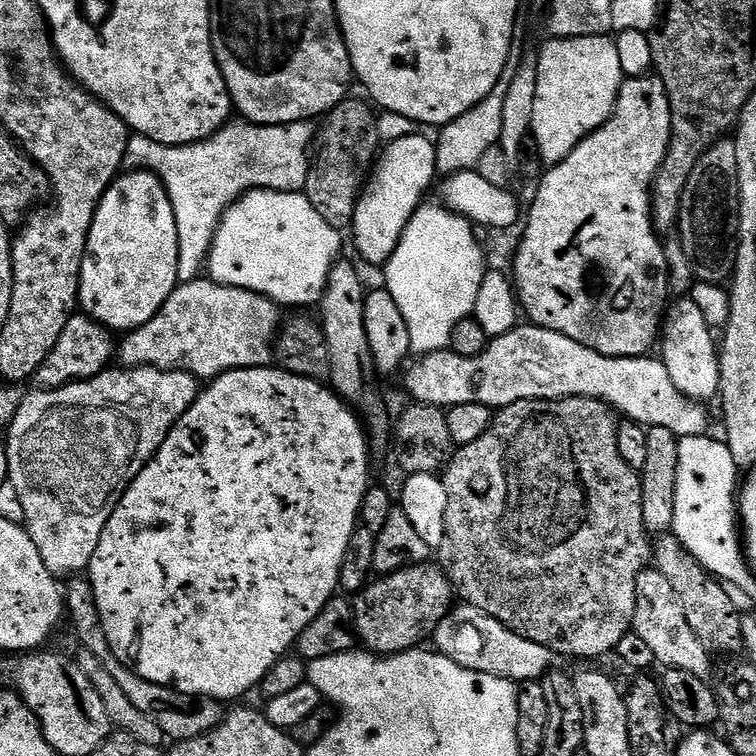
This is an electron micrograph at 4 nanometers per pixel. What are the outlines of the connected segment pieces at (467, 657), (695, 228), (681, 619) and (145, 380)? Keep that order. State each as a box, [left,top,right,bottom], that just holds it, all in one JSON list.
[[435,602,554,682],[679,138,738,284],[631,570,713,680],[6,366,202,578]]

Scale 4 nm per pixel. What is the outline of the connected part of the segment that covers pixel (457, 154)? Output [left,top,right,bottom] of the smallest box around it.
[436,52,521,175]

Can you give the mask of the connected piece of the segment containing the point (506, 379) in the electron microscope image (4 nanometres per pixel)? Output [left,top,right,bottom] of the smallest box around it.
[408,322,709,438]

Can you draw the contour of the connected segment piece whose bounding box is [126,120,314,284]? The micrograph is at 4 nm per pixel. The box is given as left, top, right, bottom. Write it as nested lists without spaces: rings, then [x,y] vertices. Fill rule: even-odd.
[[[299,120],[293,124],[250,124],[229,122],[213,136],[193,144],[166,146],[145,136],[128,137],[127,163],[136,170],[153,172],[166,186],[170,206],[174,206],[174,222],[178,222],[178,281],[181,284],[201,279],[208,255],[224,211],[253,188],[269,188],[275,192],[304,192],[308,171],[312,168],[310,157],[314,152],[314,128],[311,123]]]

